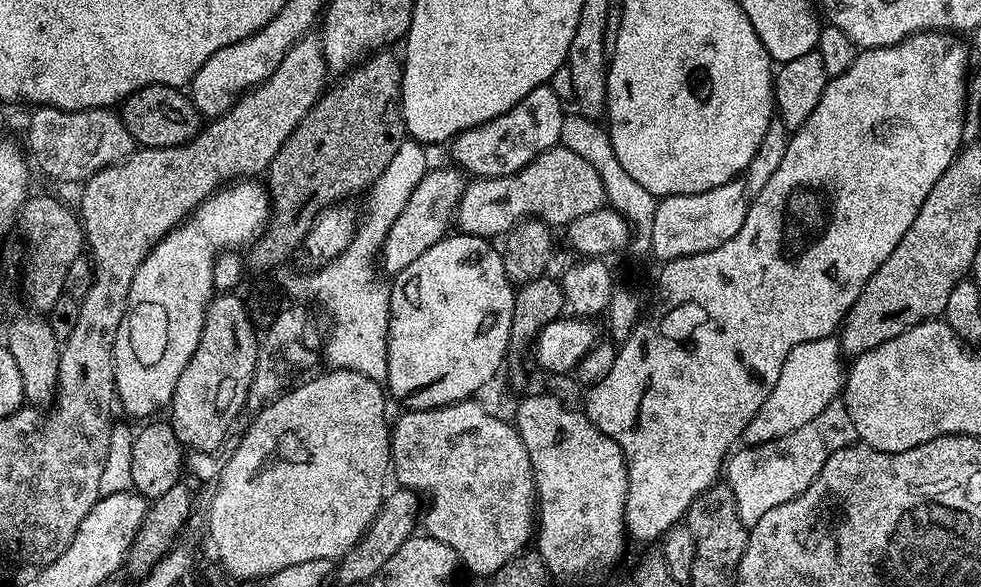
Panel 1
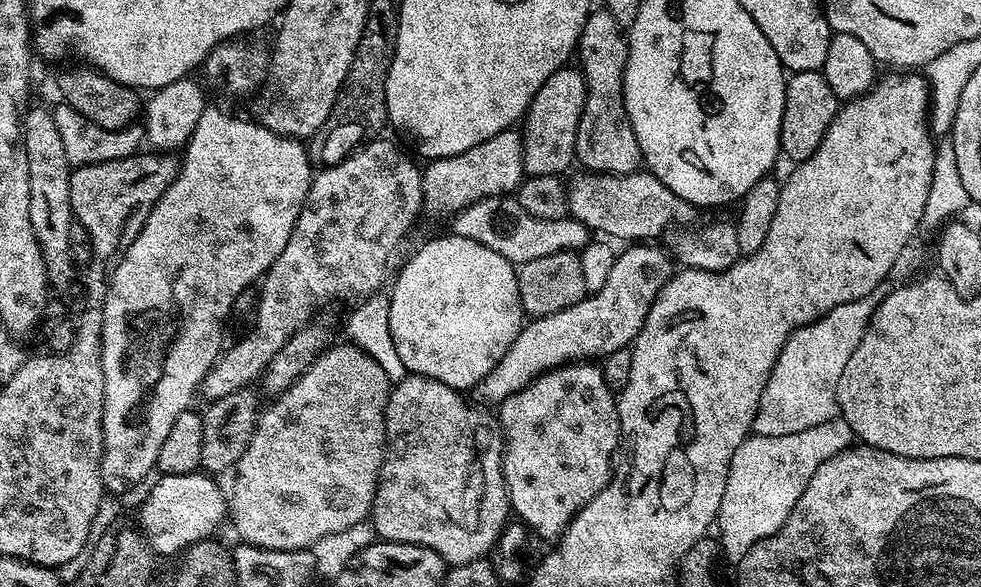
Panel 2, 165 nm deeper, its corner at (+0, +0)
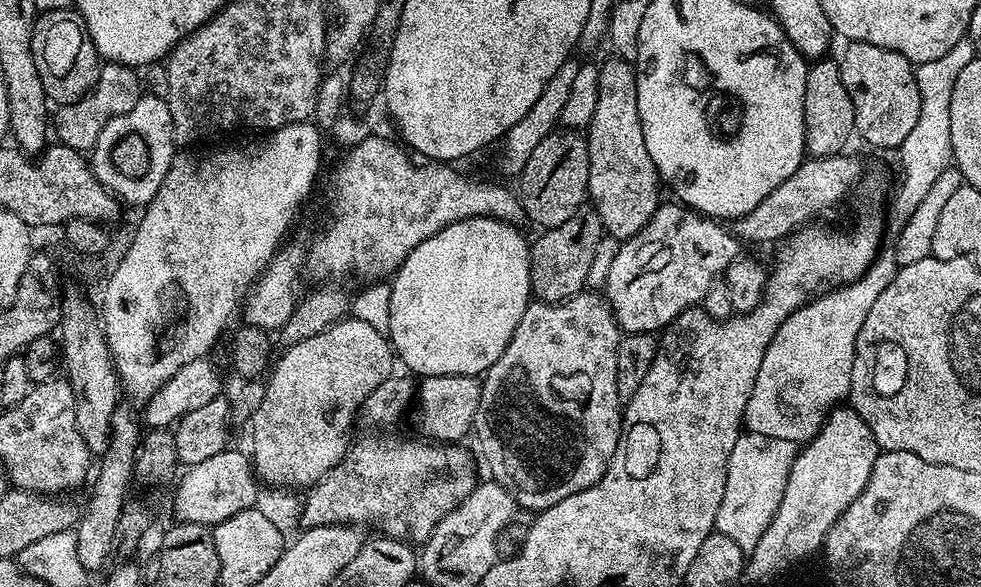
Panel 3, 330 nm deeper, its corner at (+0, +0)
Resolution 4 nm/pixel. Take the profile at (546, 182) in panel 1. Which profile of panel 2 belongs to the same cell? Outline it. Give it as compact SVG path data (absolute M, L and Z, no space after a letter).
M637 170L629 176L607 176L604 172L579 173L567 185L568 215L581 220L593 233L624 242L652 242L671 224L692 224L698 215L695 204L680 200L653 172Z

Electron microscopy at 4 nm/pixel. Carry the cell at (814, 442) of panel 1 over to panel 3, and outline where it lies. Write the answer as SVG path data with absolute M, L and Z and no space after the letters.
M747 430L741 431L740 437L734 442L734 450L730 450L730 462L726 470L726 491L722 493L722 506L718 506L715 531L730 538L730 542L735 542L745 554L756 549L758 538L762 538L766 526L770 526L782 502L786 478L790 476L790 466L794 466L797 451L797 444L786 442L786 438L766 438L766 434L754 434Z

